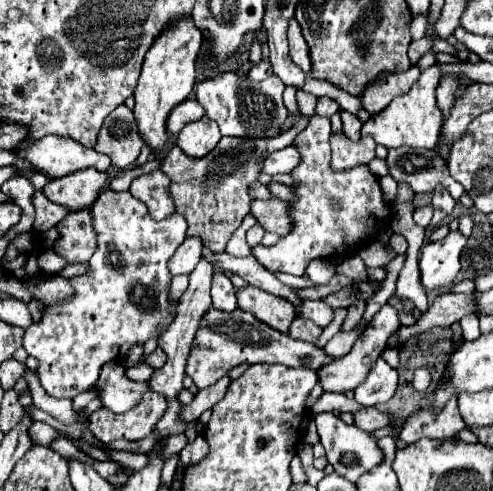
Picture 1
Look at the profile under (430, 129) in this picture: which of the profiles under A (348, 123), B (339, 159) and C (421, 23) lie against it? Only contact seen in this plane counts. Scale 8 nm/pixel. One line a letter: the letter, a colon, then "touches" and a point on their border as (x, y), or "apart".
A: touches (360, 130)
B: touches (371, 138)
C: apart

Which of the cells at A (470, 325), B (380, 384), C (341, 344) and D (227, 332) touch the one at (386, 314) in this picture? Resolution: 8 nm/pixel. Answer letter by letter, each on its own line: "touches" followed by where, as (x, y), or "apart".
A: apart
B: touches (368, 372)
C: touches (351, 348)
D: touches (326, 364)

